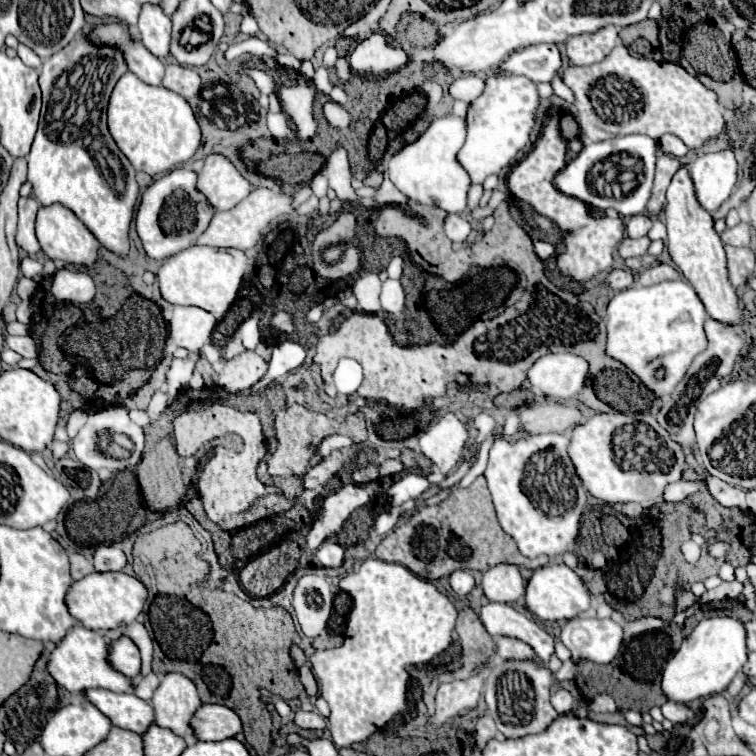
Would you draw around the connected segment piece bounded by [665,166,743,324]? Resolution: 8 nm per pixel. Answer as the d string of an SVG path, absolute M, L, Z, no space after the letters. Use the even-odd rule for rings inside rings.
M681 166L669 184L667 206L665 206L665 224L667 224L667 234L669 234L667 250L669 250L675 266L681 270L683 278L687 278L691 282L691 286L695 288L697 296L701 298L703 306L707 308L707 314L717 322L743 324L739 296L729 282L723 242L717 236L717 232L713 230L711 214L705 212L695 198L693 182L689 178L687 166Z

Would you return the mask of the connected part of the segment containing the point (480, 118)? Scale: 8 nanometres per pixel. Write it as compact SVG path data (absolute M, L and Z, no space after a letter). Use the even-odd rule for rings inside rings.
M497 74L485 78L485 90L475 98L467 112L467 140L459 152L463 168L469 172L471 182L483 182L491 174L499 174L501 168L513 166L517 152L529 142L529 132L535 126L539 110L539 92L525 76Z

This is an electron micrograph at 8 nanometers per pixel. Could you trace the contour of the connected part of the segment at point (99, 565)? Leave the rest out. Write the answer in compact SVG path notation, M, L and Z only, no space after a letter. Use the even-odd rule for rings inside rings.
M99 546L95 552L95 570L97 572L121 572L127 558L117 546Z

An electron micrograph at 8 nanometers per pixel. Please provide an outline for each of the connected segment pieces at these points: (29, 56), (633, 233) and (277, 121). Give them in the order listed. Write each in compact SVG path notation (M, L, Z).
M19 44L17 54L19 54L19 58L21 58L27 66L31 66L31 68L41 68L41 58L39 58L37 54L33 54L33 50L29 50L29 46Z
M637 214L637 216L631 216L627 218L625 222L625 228L627 228L627 236L629 238L643 238L647 236L647 232L651 230L651 218L647 218L645 214Z
M269 112L267 115L267 126L271 136L277 138L277 140L293 140L293 138L297 138L297 132L289 126L289 118L285 118L283 112Z

